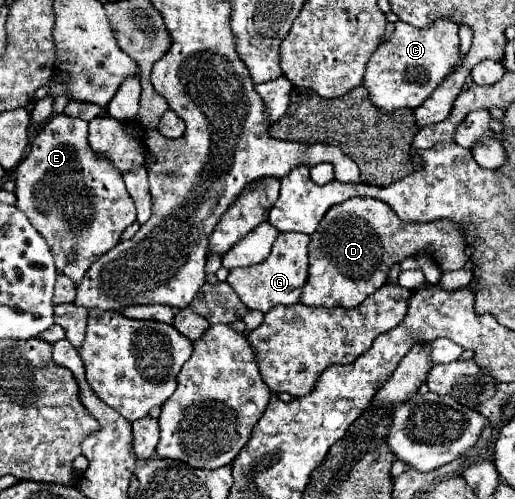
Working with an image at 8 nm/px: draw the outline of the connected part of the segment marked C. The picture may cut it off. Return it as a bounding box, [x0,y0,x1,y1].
[363,17,461,111]

